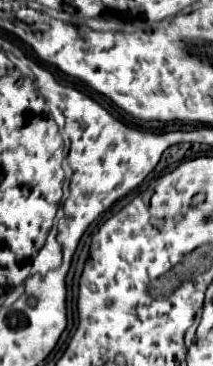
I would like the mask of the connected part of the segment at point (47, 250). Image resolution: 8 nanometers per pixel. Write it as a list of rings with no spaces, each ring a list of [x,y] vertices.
[[[50,232],[45,245],[41,248],[37,257],[31,261],[31,276],[35,274],[45,275],[50,269],[61,264],[61,246],[56,241],[56,233]]]

